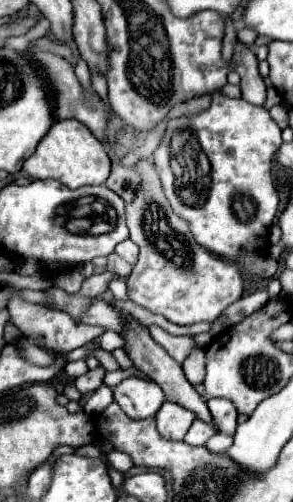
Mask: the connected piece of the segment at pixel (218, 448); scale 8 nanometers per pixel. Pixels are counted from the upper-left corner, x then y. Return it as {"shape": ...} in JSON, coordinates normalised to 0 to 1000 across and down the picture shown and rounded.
{"shape":[[[741,861],[727,873],[713,873],[713,876],[700,880],[700,892],[720,896],[727,904],[761,904],[788,884],[795,884],[795,873],[788,873],[788,869]]]}

